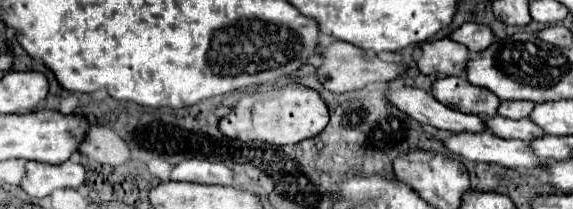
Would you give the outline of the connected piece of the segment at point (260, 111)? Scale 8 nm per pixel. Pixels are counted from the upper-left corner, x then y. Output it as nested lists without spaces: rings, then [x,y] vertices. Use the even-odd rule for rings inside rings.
[[[288,84],[278,90],[254,92],[238,100],[238,104],[218,122],[218,130],[224,136],[238,138],[242,142],[268,142],[276,146],[298,144],[324,130],[328,124],[328,108],[316,90],[300,84]]]

